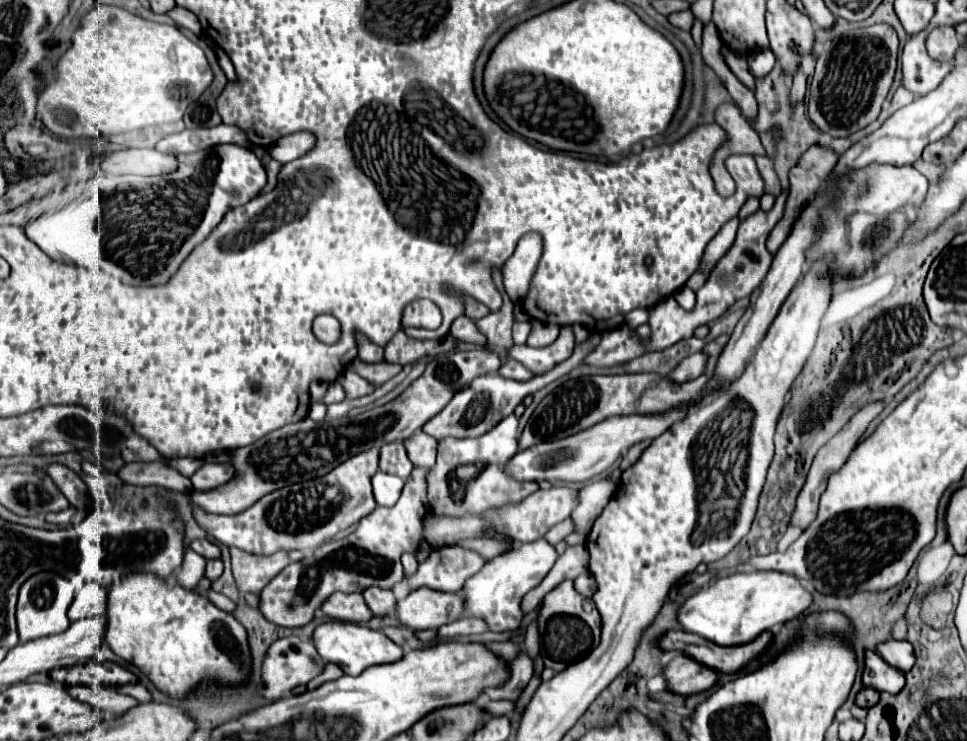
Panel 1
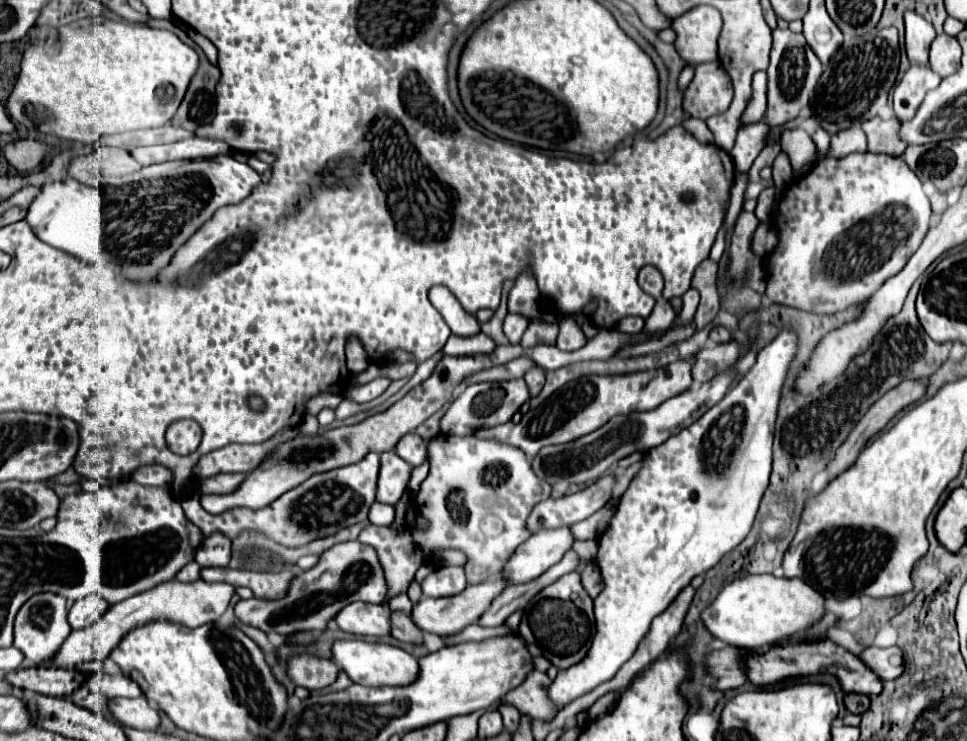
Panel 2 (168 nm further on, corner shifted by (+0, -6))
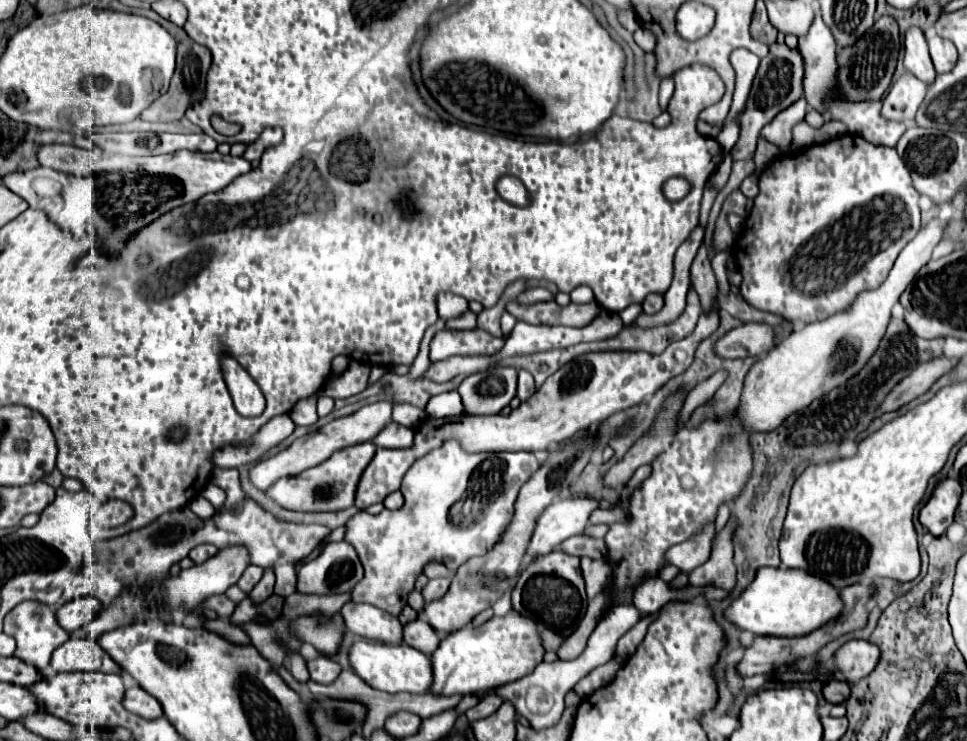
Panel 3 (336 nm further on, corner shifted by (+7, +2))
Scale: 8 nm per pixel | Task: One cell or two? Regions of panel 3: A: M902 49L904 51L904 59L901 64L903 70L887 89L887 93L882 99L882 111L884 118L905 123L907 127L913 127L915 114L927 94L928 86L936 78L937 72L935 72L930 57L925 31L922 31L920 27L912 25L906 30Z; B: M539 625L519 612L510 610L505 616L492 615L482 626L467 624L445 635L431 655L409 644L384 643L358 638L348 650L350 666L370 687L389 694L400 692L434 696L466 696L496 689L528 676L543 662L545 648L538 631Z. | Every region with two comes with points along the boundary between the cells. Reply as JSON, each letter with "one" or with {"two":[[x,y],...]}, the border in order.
{"A":{"two":[[903,70],[911,71],[928,85]]},"B":{"two":[[429,655],[428,659],[430,661],[432,678],[427,692]]}}

